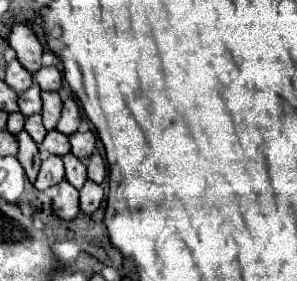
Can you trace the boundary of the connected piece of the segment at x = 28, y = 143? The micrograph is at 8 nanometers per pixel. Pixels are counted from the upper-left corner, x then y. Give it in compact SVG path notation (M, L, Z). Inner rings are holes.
M21 131L21 133L17 135L17 139L19 139L19 155L17 155L17 159L19 159L19 163L23 165L29 181L33 183L33 181L37 179L39 165L41 165L39 147L37 147L37 143L29 137L27 131Z

